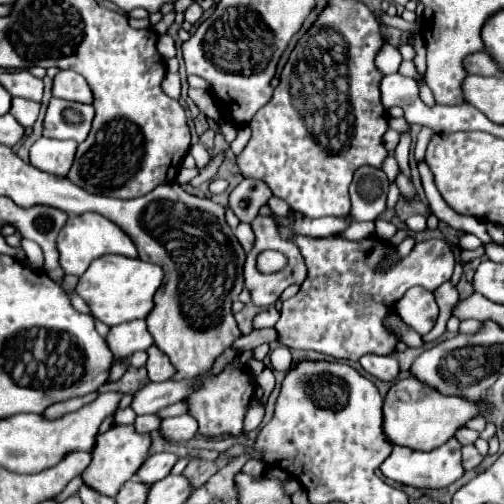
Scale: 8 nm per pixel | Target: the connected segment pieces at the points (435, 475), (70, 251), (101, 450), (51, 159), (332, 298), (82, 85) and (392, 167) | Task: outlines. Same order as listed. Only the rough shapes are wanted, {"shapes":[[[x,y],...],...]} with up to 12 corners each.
{"shapes":[[[461,444],[431,452],[395,446],[383,476],[445,488],[463,476]],[[95,212],[69,216],[57,236],[61,268],[81,276],[95,258],[137,248]],[[111,426],[97,438],[83,482],[115,496],[135,476],[151,436]],[[39,138],[31,164],[67,176],[77,144]],[[305,238],[277,342],[337,360],[391,354],[383,326],[413,286],[451,280],[443,238],[387,272],[385,242]],[[75,70],[53,78],[53,96],[93,102],[89,84]],[[391,154],[385,159],[382,170],[389,183],[396,180],[399,171]]]}

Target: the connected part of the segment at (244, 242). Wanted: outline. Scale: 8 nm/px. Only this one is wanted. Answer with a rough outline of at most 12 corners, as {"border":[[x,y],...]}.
{"border":[[243,224],[235,228],[235,236],[245,250],[253,246],[251,226]]}

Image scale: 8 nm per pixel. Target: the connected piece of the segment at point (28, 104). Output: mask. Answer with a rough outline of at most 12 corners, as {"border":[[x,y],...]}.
{"border":[[13,98],[9,114],[21,126],[33,126],[39,102]]}

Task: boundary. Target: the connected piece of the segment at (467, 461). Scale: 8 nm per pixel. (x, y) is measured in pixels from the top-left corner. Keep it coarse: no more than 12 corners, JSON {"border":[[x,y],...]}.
{"border":[[473,444],[463,446],[463,466],[481,464],[483,456]]}

